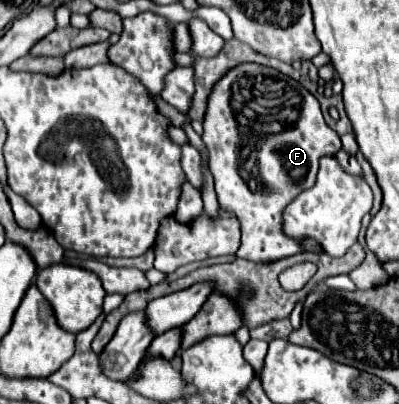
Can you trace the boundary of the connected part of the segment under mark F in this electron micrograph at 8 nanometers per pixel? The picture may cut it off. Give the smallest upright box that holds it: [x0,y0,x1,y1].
[202,63,342,263]

